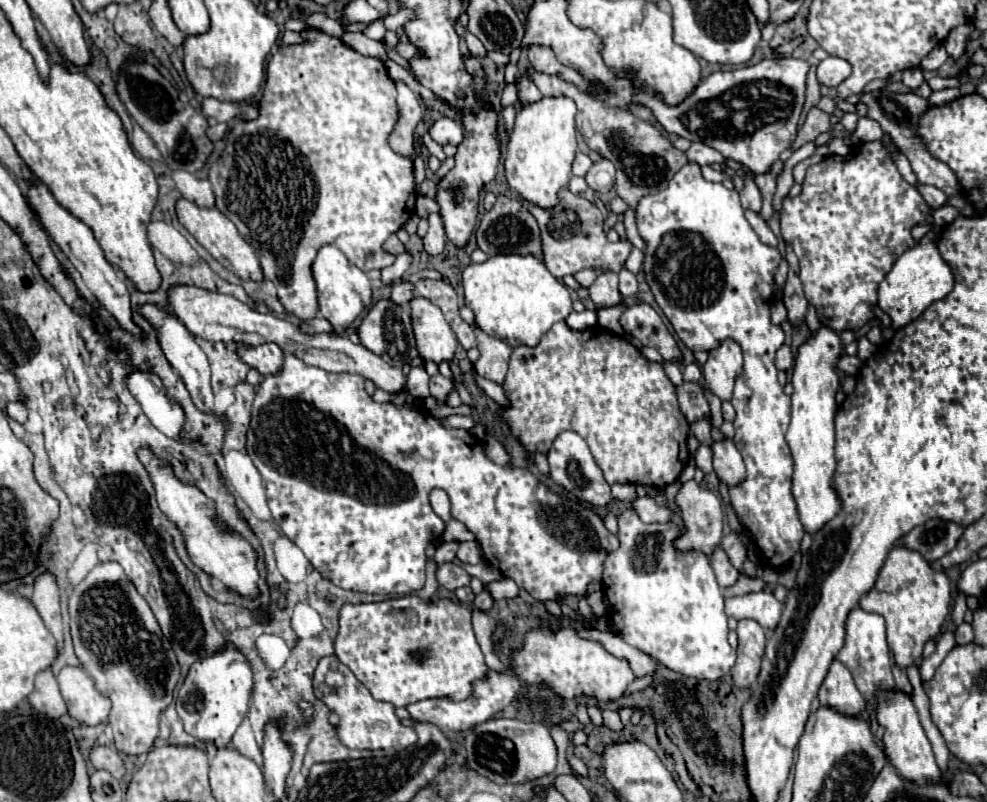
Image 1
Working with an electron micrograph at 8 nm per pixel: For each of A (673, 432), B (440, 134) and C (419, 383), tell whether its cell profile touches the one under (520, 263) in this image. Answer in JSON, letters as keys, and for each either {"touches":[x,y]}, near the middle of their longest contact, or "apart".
{"A":{"touches":[541,336]},"B":"apart","C":"apart"}

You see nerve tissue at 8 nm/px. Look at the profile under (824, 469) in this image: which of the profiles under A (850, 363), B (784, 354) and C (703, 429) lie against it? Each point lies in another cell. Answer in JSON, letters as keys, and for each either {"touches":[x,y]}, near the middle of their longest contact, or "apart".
{"A":{"touches":[836,364]},"B":{"touches":[794,362]},"C":"apart"}

